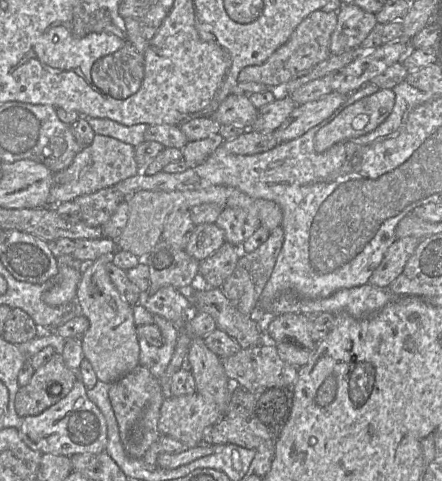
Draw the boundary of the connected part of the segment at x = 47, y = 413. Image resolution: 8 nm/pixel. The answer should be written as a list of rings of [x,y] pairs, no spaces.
[[[79,369],[77,370],[78,378],[76,382],[74,383],[74,386],[72,390],[60,401],[55,403],[54,405],[50,406],[46,410],[44,410],[42,413],[36,416],[26,416],[22,418],[21,423],[19,425],[18,431],[20,438],[25,442],[25,444],[30,447],[33,450],[39,451],[40,453],[52,453],[55,455],[65,455],[65,456],[72,456],[74,454],[80,454],[80,453],[99,453],[106,450],[106,446],[108,443],[108,435],[107,435],[107,423],[104,415],[100,411],[100,409],[89,399],[87,396],[87,388],[84,385],[84,383],[81,381],[79,377]]]

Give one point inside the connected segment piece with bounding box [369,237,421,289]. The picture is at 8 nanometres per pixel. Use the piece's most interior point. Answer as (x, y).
(398, 254)

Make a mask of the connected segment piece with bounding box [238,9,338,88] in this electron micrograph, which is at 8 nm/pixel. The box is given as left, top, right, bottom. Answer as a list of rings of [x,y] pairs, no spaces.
[[[316,10],[294,30],[289,40],[278,48],[264,63],[243,68],[239,82],[258,82],[269,88],[283,88],[298,72],[311,68],[330,55],[330,40],[338,22],[338,12]]]

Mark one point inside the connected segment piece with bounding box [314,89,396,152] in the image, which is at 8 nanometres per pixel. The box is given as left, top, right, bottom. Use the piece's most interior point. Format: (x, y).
(364, 116)

